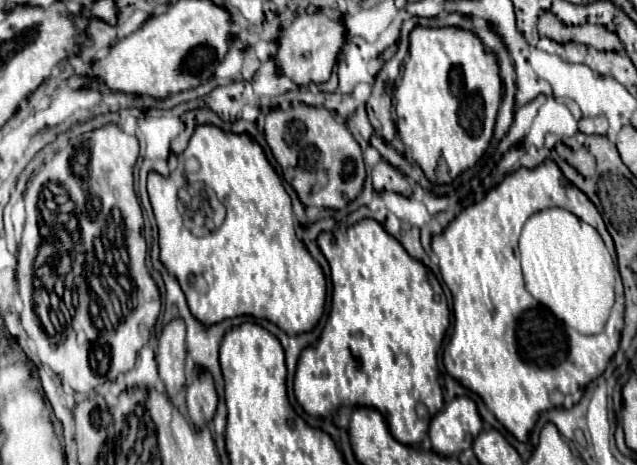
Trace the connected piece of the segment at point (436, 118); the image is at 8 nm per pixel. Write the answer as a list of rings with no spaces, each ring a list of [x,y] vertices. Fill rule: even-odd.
[[[415,27],[395,99],[397,131],[405,149],[411,151],[429,181],[449,185],[465,169],[471,169],[489,147],[501,103],[497,57],[471,31]],[[437,161],[441,161],[439,175],[435,173]]]

